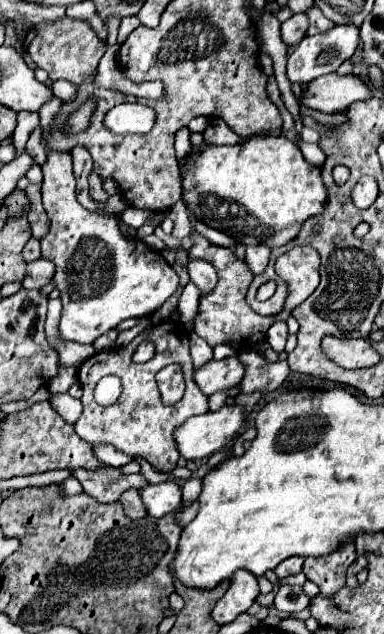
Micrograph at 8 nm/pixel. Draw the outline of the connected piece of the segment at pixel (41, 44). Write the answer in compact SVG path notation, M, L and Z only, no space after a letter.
M64 19L56 21L56 25L36 25L36 31L38 35L30 41L28 53L32 61L50 75L52 81L66 79L80 85L96 73L98 61L106 53L106 43L98 39L96 31L86 21Z

